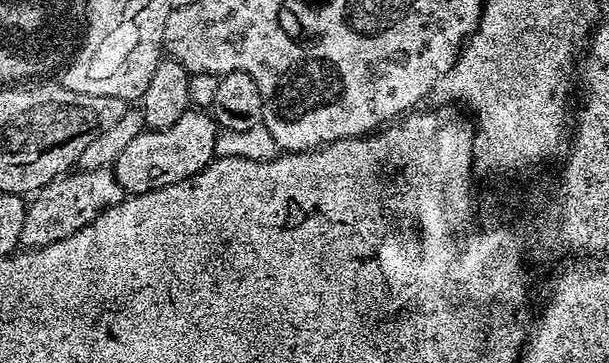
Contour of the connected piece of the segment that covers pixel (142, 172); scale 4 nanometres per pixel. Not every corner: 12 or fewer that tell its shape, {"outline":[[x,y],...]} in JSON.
{"outline":[[188,108],[118,155],[125,194],[191,179],[216,157],[211,112]]}

